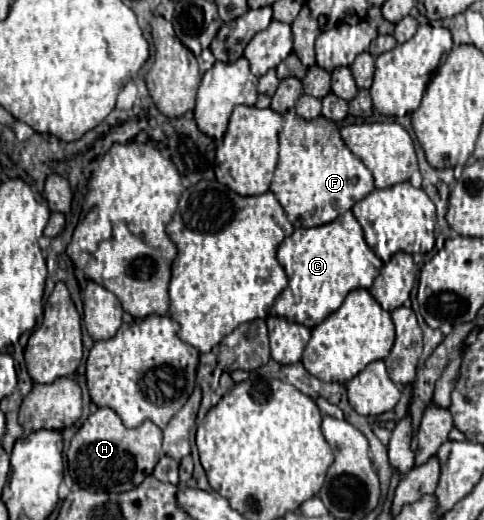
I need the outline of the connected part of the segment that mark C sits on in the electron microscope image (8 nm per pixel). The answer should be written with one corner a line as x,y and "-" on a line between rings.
350,210
328,224
294,230
294,234
284,238
280,244
278,262
288,274
288,286
276,298
270,314
308,328
314,328
326,316
336,312
350,290
370,288
384,266
384,262
366,244
362,226

